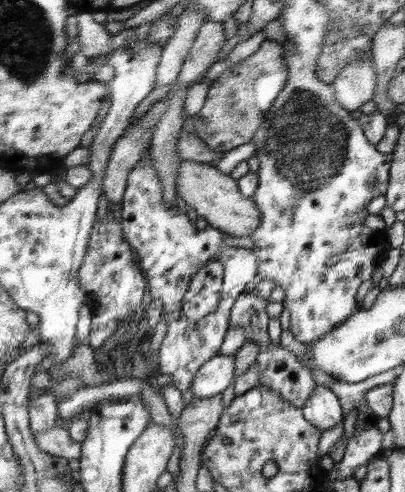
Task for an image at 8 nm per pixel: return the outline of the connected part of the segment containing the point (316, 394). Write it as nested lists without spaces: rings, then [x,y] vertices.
[[[316,385],[310,394],[310,400],[302,406],[304,418],[316,428],[328,429],[336,426],[343,417],[342,407],[336,394],[325,385]]]

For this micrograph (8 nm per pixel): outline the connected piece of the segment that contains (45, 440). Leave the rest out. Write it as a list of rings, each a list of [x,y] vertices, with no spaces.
[[[56,425],[50,430],[33,432],[33,437],[38,446],[52,456],[65,459],[79,458],[81,455],[81,443],[74,442],[66,428]]]

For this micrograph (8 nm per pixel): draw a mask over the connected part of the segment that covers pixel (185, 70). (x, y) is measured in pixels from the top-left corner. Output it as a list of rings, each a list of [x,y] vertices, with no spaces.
[[[206,21],[199,30],[192,48],[186,55],[180,75],[172,89],[179,89],[182,85],[190,86],[199,82],[200,76],[208,72],[208,68],[218,62],[216,57],[227,42],[226,30],[223,22]]]

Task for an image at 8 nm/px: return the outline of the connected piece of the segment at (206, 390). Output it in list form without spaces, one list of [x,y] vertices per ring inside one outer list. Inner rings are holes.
[[[219,353],[200,367],[191,384],[194,398],[210,398],[221,394],[235,381],[235,356]]]

